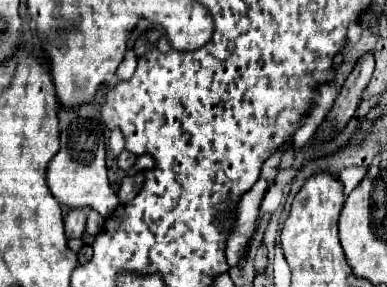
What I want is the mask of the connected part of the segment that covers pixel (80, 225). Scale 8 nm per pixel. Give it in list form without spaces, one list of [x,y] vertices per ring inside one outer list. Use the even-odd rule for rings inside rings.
[[[72,208],[68,212],[68,216],[64,218],[64,226],[66,226],[68,238],[82,238],[84,226],[86,226],[86,210],[84,208]]]

